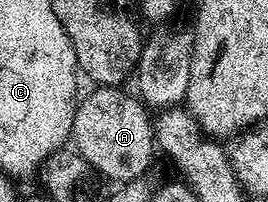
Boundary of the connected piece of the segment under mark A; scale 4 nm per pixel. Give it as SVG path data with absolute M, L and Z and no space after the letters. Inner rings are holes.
M96 85L93 90L84 98L82 95L75 107L70 137L73 146L75 142L74 149L94 171L112 178L115 184L144 177L157 155L153 118L148 107L134 93L126 94L123 88Z

